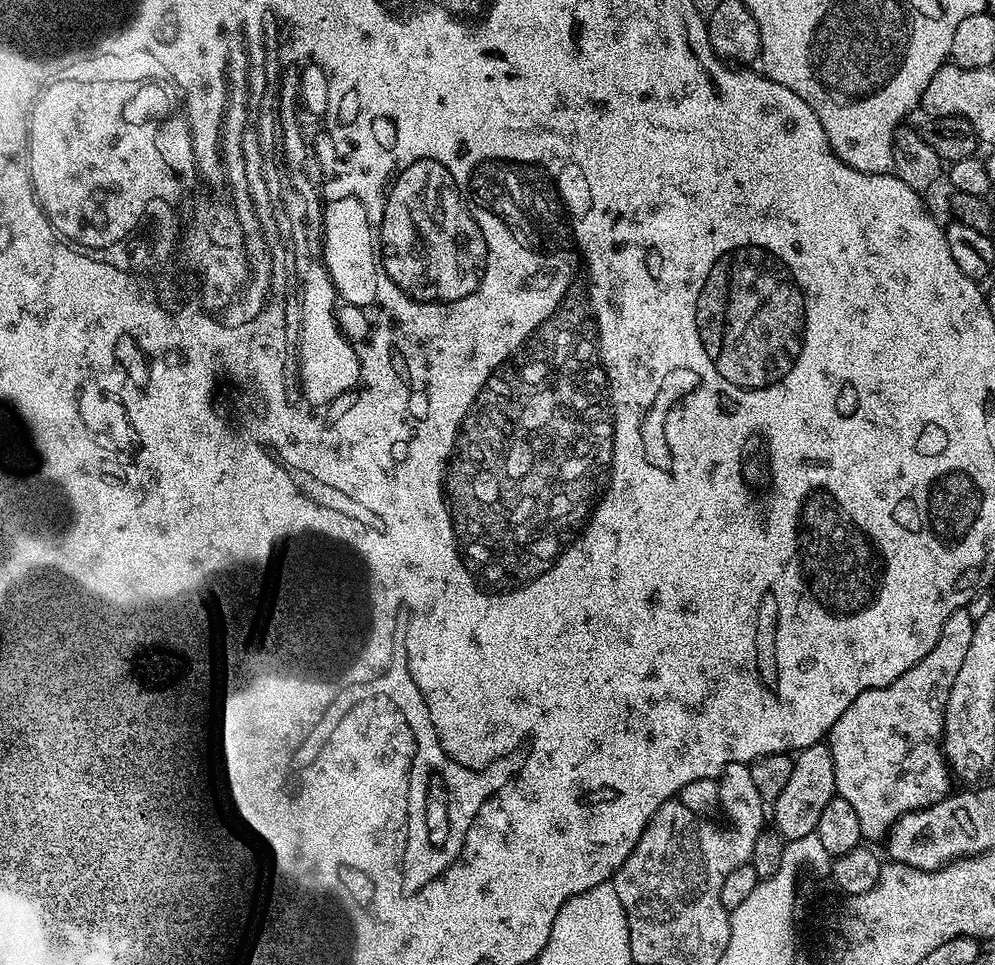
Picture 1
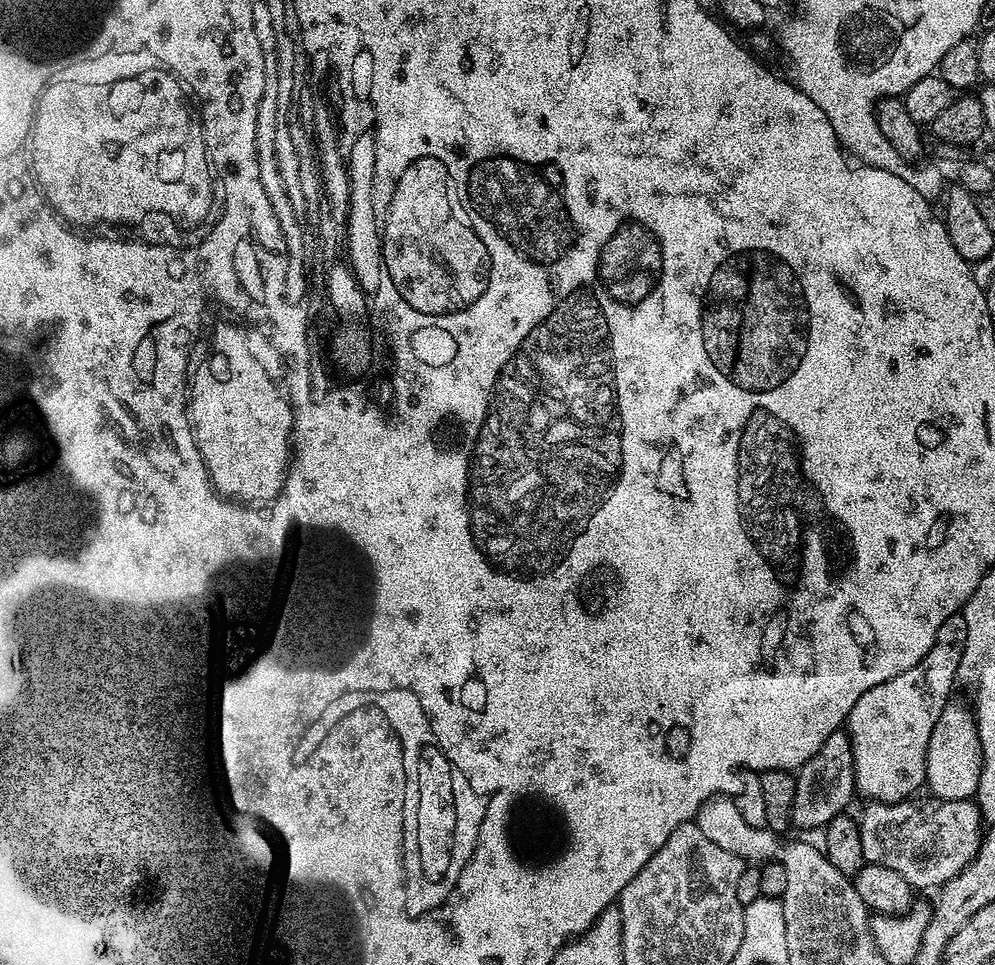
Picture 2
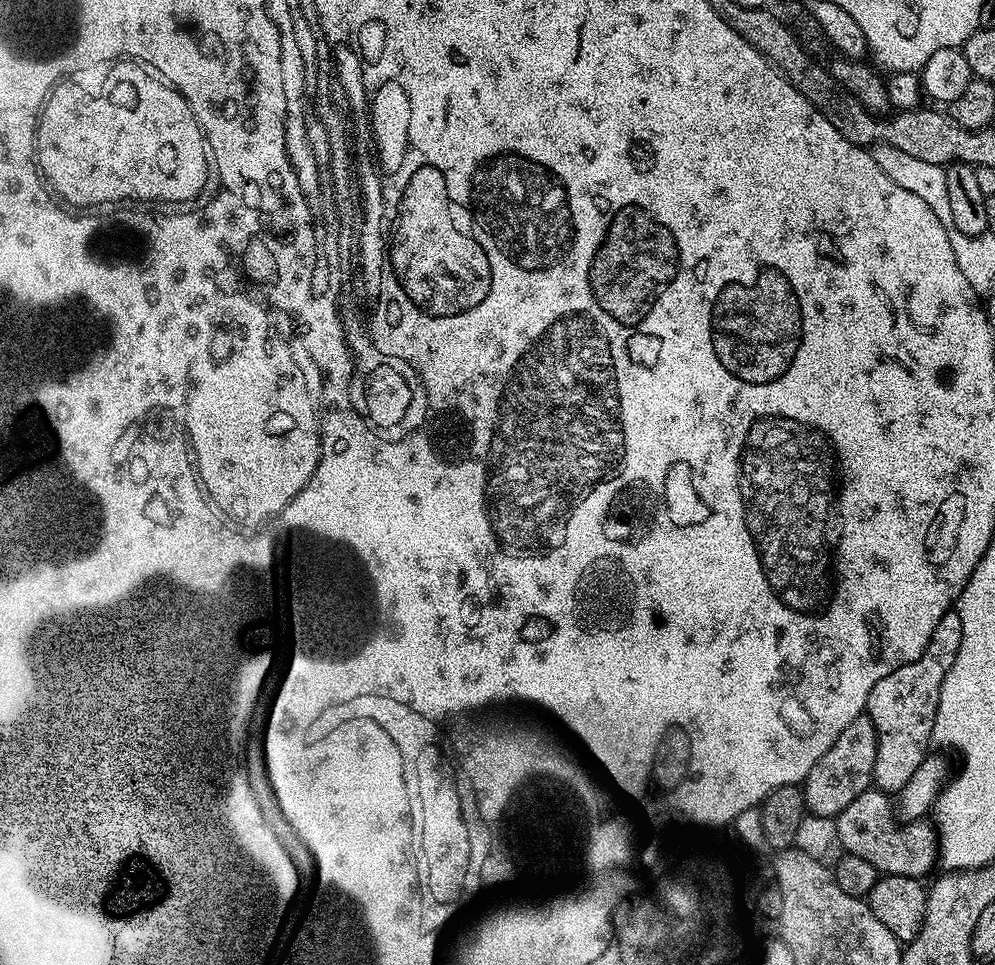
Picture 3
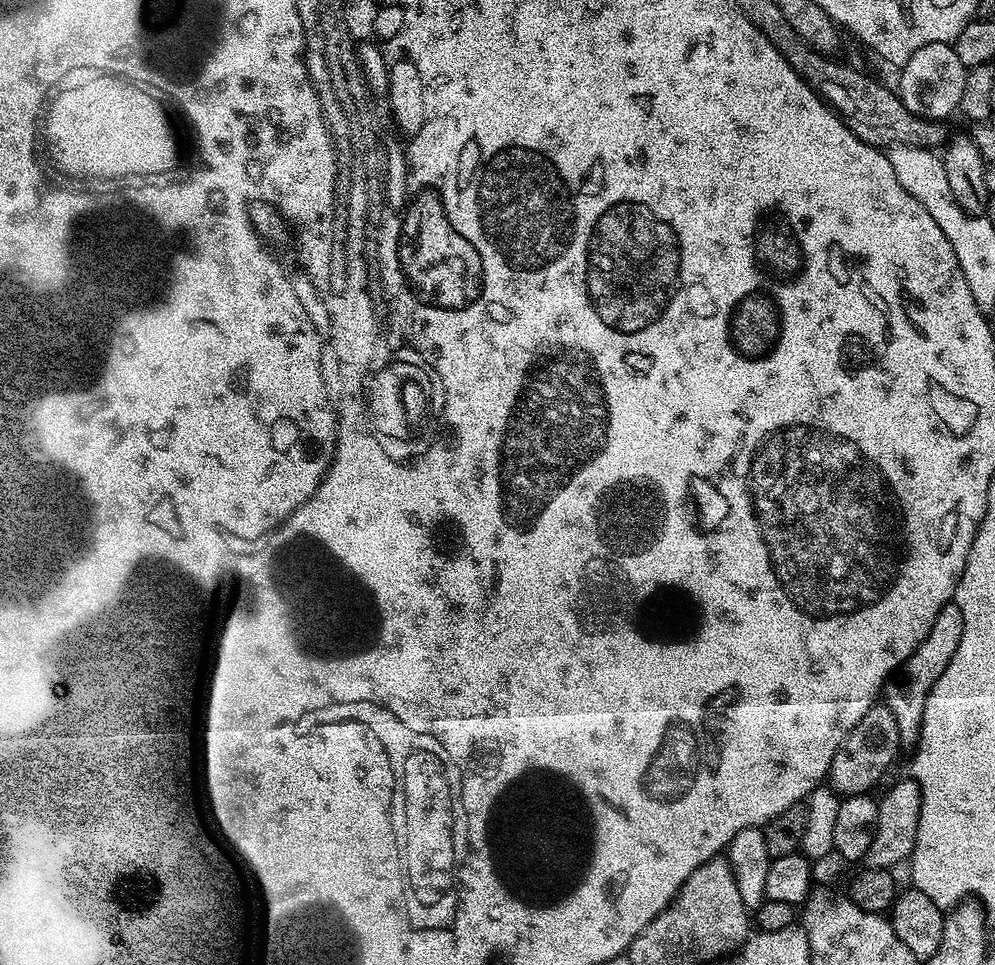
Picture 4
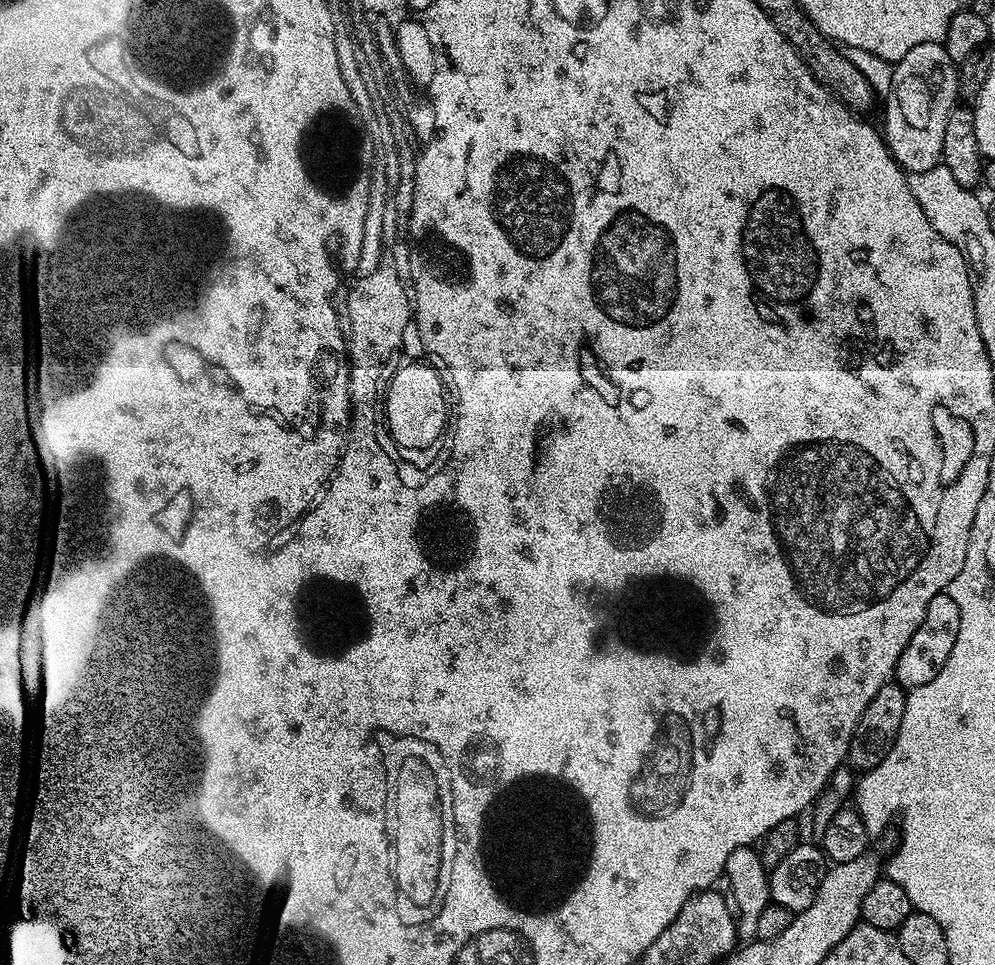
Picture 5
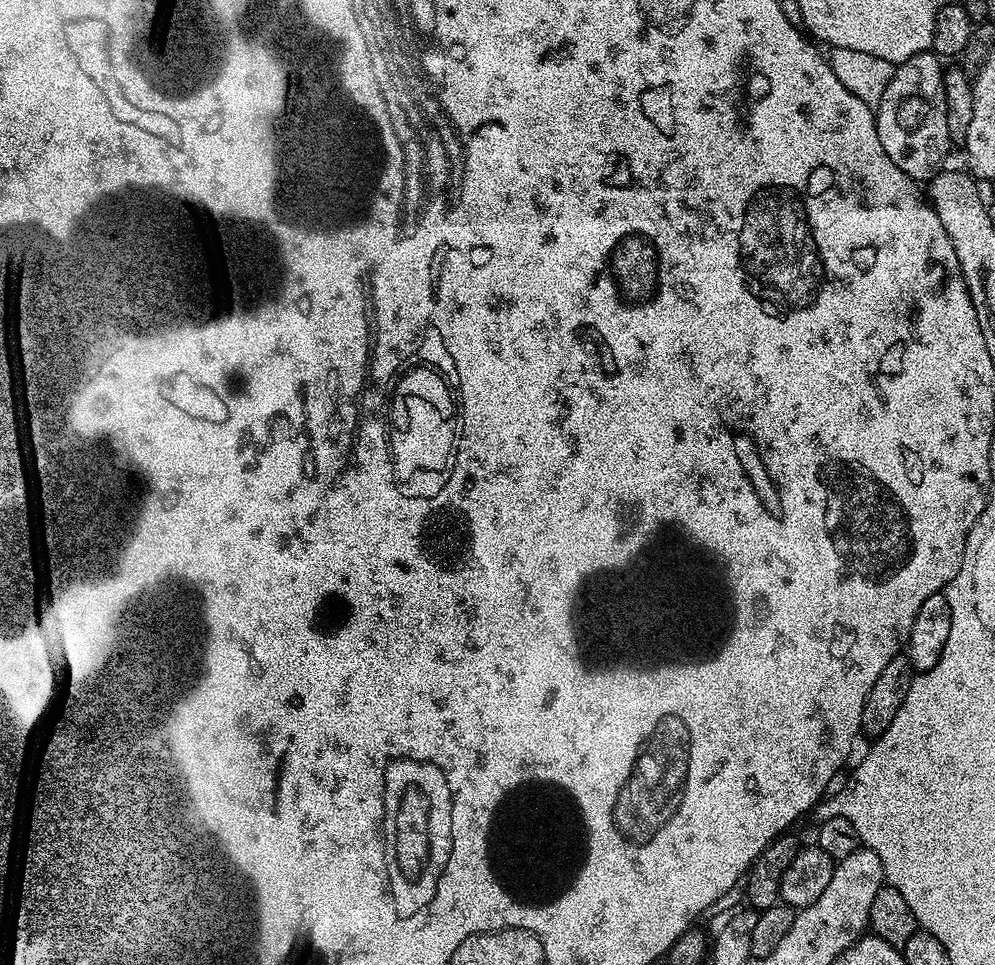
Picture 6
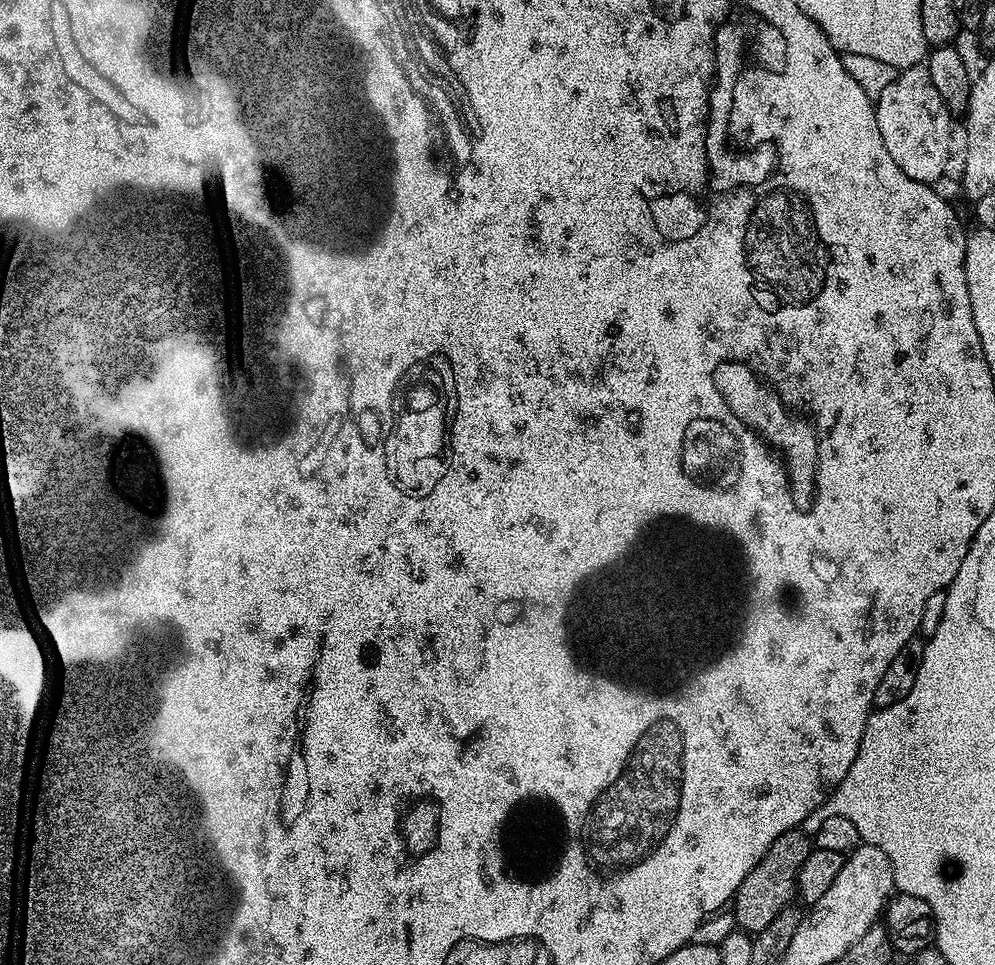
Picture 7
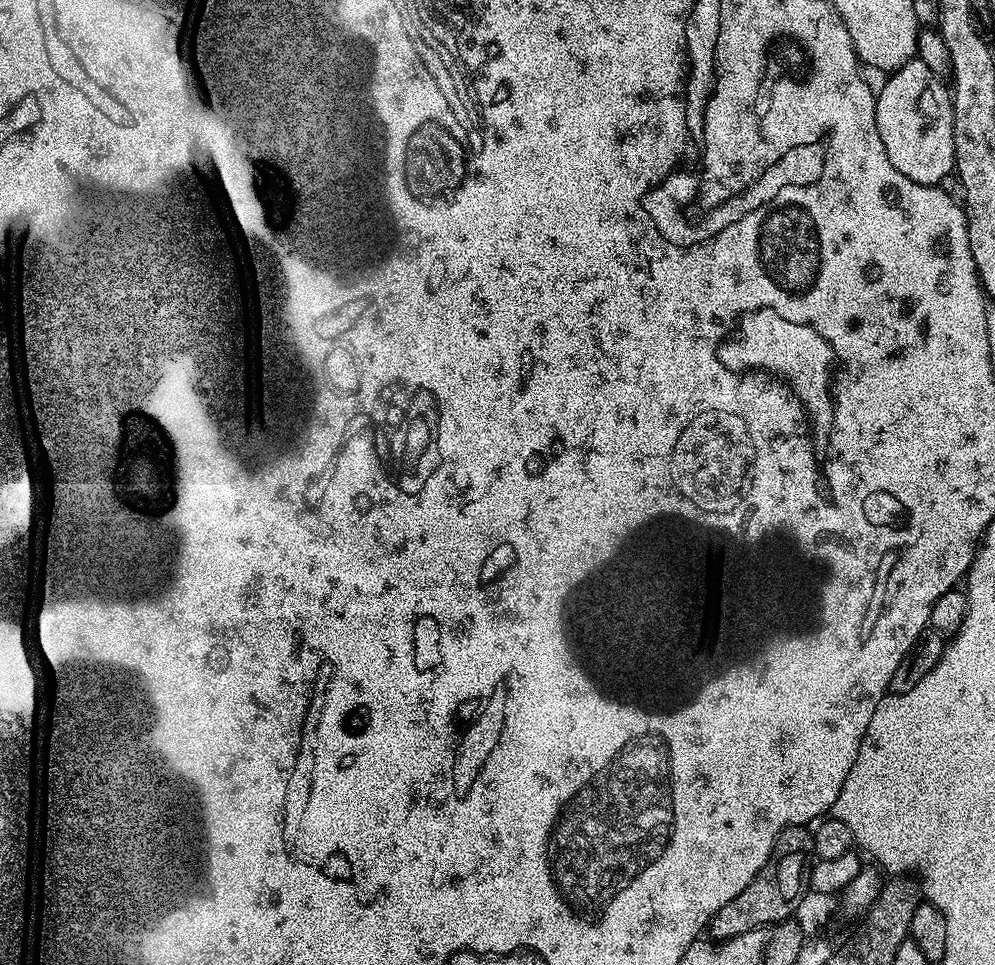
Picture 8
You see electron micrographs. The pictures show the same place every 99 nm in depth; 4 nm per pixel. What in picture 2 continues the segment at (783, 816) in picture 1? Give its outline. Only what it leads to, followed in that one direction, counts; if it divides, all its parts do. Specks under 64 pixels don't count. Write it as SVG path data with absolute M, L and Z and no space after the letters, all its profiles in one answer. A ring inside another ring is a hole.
M847 731L830 734L826 742L795 773L796 793L792 803L791 827L823 829L835 816L841 815L844 808L857 795L854 778L854 758L852 757L852 739Z

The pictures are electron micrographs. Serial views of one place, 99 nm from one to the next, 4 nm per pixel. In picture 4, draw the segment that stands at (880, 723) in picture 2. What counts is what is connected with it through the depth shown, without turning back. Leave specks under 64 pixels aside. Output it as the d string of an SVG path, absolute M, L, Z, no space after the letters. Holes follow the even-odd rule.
M956 603L942 606L938 610L938 618L934 618L934 626L930 626L930 634L914 650L907 662L900 665L898 671L891 677L890 683L882 693L883 703L894 710L894 719L898 721L898 734L901 745L915 745L920 737L922 714L926 710L926 698L938 678L942 678L942 670L950 666L950 658L954 658L954 650L958 650L958 642L962 642L962 610Z

